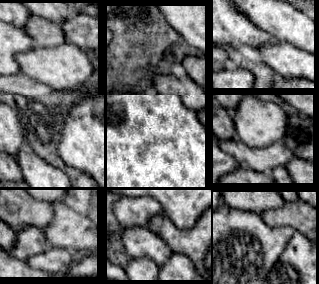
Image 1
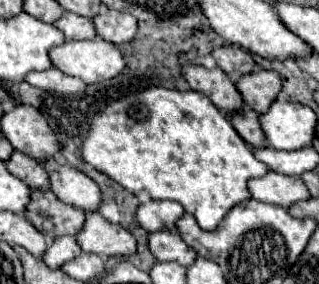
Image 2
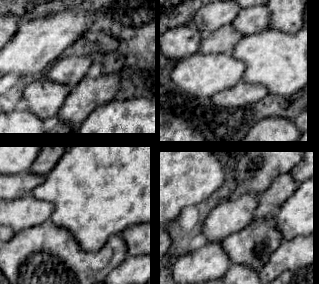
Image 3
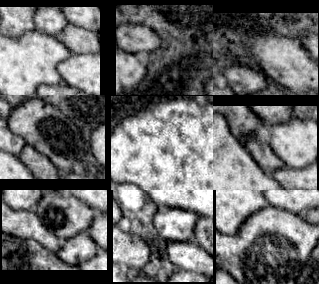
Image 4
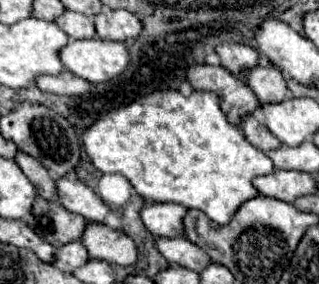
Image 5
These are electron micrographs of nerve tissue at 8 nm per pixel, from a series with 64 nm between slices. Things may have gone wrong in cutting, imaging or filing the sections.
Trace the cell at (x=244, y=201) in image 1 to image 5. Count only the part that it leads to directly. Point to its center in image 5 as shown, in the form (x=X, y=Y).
(x=287, y=185)

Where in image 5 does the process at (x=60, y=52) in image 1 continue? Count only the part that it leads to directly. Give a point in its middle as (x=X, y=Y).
(x=96, y=61)

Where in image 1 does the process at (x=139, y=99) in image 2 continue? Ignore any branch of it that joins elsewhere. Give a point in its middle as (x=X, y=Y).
(x=132, y=144)

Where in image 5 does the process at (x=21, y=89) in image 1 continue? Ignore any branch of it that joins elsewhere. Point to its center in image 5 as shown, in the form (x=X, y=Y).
(x=65, y=83)

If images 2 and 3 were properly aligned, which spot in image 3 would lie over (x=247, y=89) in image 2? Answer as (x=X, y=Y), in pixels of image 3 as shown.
(x=62, y=95)

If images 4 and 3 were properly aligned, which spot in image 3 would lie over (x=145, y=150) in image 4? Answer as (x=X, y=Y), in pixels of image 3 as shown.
(x=168, y=173)

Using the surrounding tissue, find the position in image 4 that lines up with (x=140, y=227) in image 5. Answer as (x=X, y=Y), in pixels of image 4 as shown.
(x=159, y=237)

